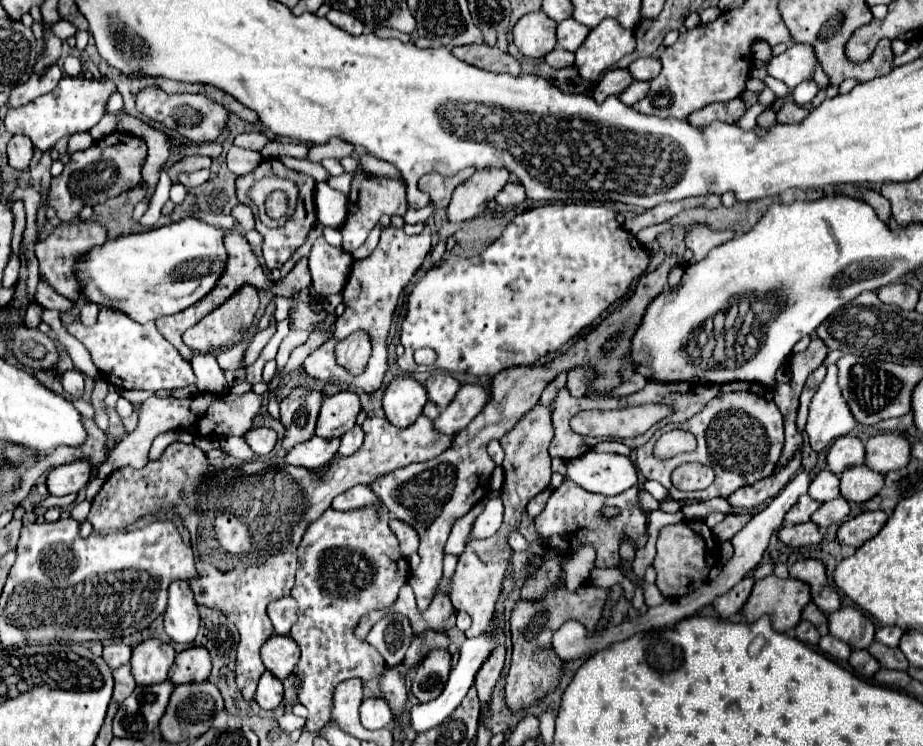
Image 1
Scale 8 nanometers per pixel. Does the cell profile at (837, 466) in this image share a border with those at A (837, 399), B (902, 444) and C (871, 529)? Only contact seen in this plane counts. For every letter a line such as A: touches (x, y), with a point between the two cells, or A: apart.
A: touches (837, 438)
B: touches (864, 451)
C: apart

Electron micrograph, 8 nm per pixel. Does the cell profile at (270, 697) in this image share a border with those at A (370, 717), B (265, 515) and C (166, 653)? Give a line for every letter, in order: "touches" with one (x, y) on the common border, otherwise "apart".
A: apart
B: touches (257, 684)
C: apart

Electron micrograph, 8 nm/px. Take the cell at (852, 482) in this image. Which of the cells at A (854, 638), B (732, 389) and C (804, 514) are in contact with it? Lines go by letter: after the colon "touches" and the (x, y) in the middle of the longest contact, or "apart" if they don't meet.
A: apart
B: apart
C: apart

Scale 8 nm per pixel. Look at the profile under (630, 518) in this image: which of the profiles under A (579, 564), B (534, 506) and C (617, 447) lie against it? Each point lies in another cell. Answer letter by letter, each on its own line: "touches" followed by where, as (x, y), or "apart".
A: touches (582, 545)
B: touches (545, 505)
C: apart

